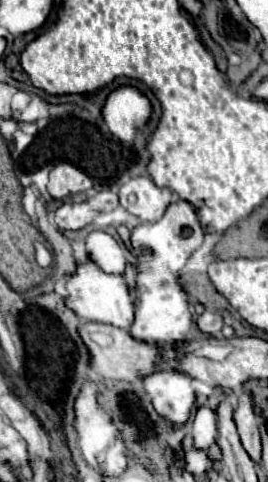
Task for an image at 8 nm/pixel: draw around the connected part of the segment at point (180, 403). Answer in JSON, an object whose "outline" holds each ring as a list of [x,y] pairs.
{"outline":[[[161,371],[145,377],[145,389],[157,409],[163,417],[167,417],[171,423],[185,423],[189,413],[195,409],[195,389],[191,387],[191,379],[177,371]]]}

